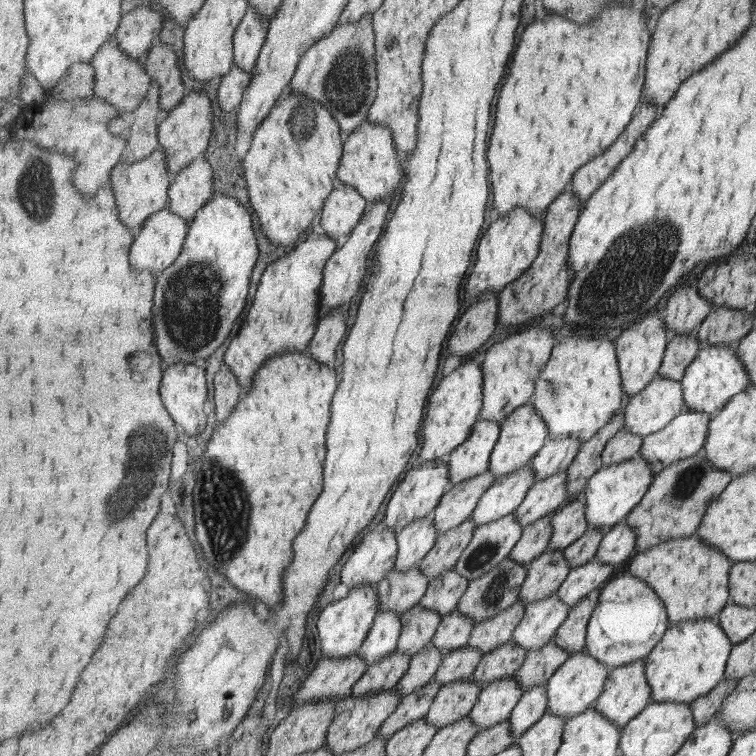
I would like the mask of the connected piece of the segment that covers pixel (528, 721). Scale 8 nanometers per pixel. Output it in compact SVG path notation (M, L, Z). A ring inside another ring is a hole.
M547 686L524 691L522 700L514 708L510 718L510 729L514 734L514 738L517 739L516 745L518 745L523 734L542 720L548 712L548 706Z

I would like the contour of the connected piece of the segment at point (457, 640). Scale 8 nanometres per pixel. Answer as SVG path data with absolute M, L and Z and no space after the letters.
M455 610L442 617L441 625L438 627L432 644L443 654L467 647L470 645L471 634L473 634L475 626L476 623L471 617Z

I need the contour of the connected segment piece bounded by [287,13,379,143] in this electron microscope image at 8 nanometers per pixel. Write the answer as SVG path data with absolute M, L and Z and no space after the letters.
M366 14L356 23L337 25L325 38L316 42L304 55L296 70L295 76L287 91L301 93L311 100L319 101L330 109L331 114L339 121L341 127L341 138L345 143L347 138L363 126L368 120L368 114L378 97L378 60L376 58L376 40L378 36L374 29L374 14Z

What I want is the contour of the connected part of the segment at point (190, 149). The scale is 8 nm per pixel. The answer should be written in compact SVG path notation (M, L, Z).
M196 90L188 94L171 112L164 115L159 126L159 144L167 154L167 167L171 174L172 182L174 178L185 169L191 166L197 158L203 156L207 146L211 143L213 136L213 124L215 108L211 104L209 94L201 90Z

